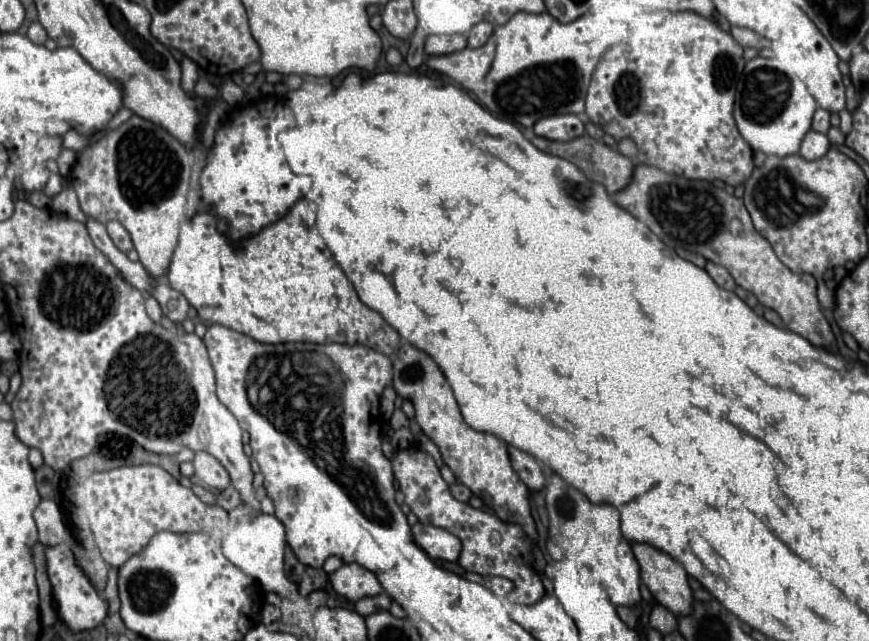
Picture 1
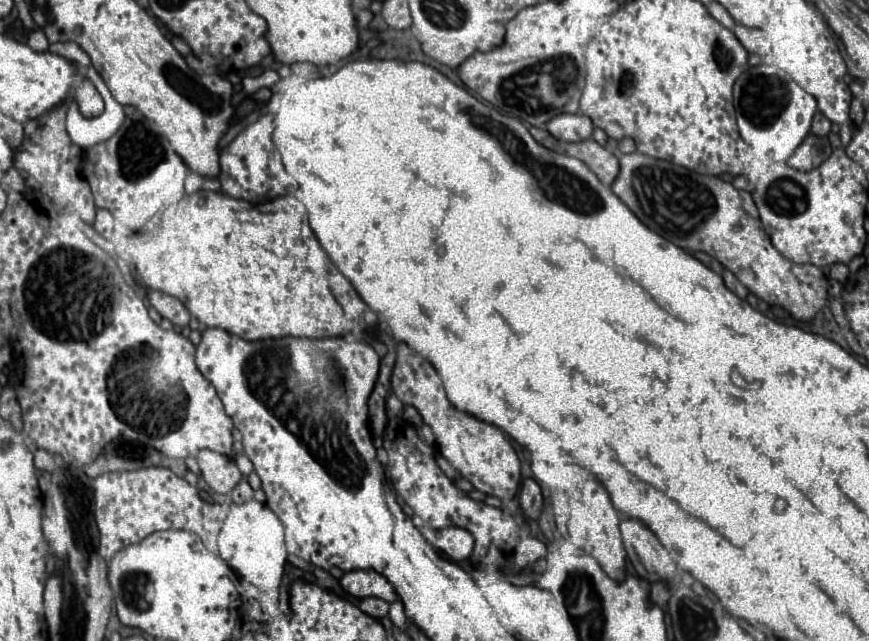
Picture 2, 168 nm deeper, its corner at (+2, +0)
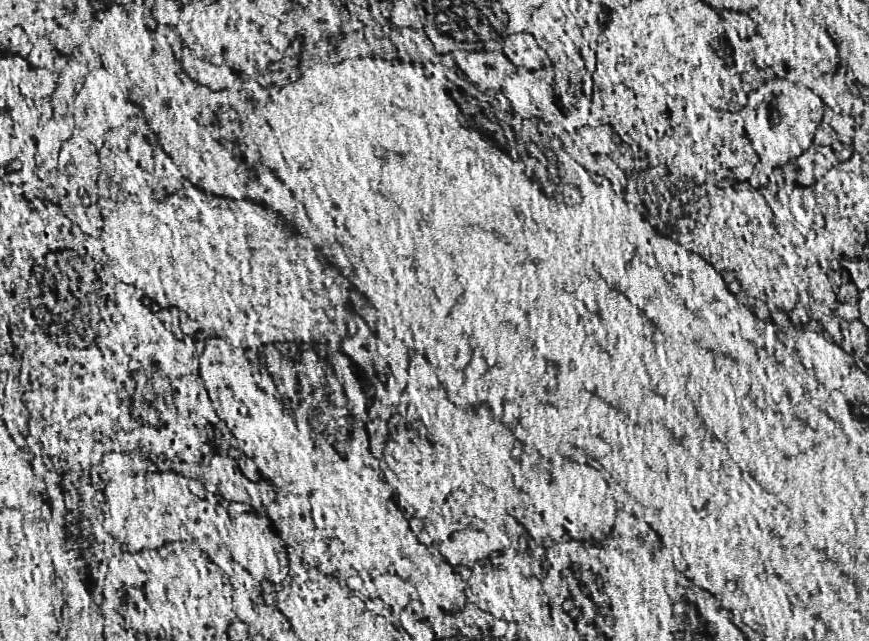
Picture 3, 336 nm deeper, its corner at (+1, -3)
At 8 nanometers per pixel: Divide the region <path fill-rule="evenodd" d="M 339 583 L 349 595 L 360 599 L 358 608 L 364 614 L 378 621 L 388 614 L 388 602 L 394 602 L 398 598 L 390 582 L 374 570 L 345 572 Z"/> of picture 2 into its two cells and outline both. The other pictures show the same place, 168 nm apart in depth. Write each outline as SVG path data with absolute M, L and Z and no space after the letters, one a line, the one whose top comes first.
M359 569L345 572L339 583L343 590L358 599L376 597L386 602L394 602L398 598L390 582L374 570Z
M366 597L359 600L358 608L368 614L371 618L376 618L380 621L380 618L384 618L388 614L389 603L386 600L381 600L376 597Z

